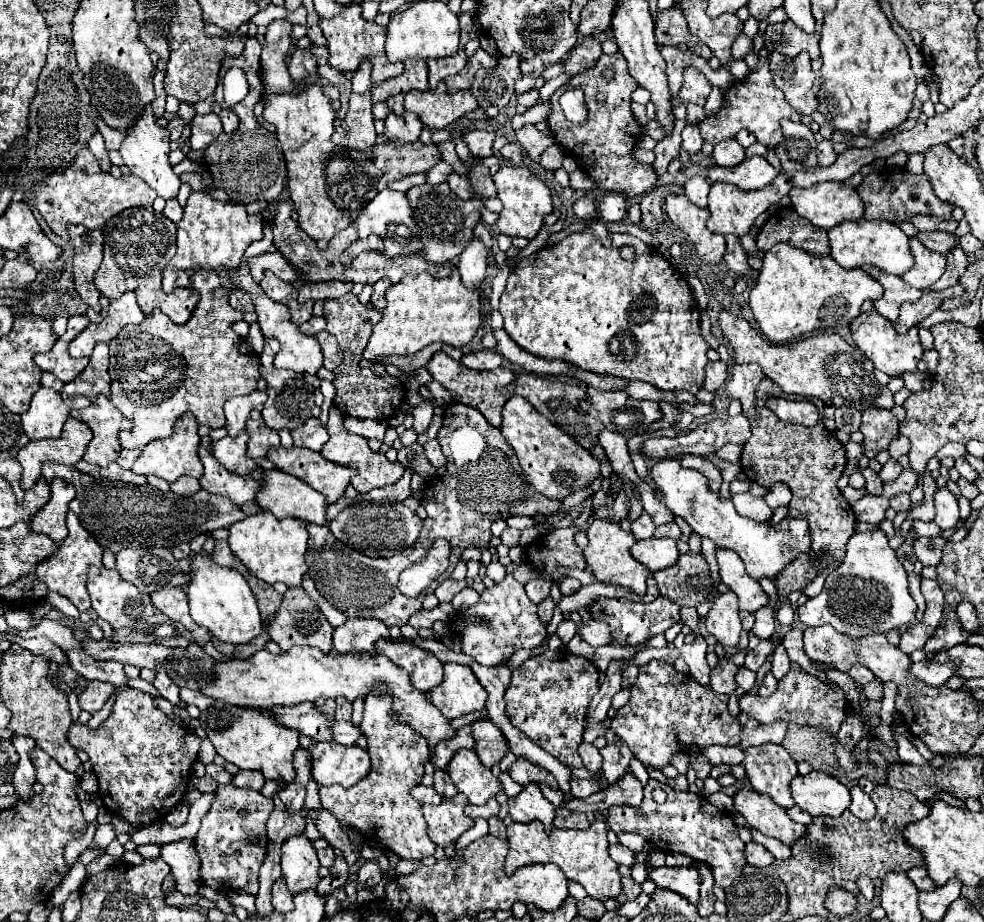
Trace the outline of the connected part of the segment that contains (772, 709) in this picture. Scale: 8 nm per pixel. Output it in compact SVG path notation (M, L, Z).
M793 663L789 673L779 681L779 687L773 695L769 695L769 697L743 695L743 697L739 697L739 709L761 723L775 723L775 721L783 719L787 723L803 723L803 725L821 727L835 735L839 731L839 725L845 719L847 701L839 687L825 685L823 681L805 673L799 665Z

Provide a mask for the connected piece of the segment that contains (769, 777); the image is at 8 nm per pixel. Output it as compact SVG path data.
M765 743L759 747L743 749L743 769L753 789L759 793L767 793L779 807L793 807L793 799L789 793L789 783L797 777L795 759L775 743Z

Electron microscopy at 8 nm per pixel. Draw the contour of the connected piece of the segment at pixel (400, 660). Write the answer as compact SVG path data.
M379 639L375 643L375 651L405 669L411 677L413 687L417 687L419 691L431 691L443 681L443 665L439 663L439 659L433 653L413 645L411 641Z

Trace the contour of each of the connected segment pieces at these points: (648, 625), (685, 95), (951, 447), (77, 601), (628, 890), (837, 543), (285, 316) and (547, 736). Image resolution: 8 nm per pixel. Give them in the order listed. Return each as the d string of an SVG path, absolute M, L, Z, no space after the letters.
M659 595L655 601L651 603L633 603L633 601L617 601L617 599L593 599L587 605L587 611L591 613L593 619L603 621L611 627L611 643L627 643L627 645L641 645L647 639L651 639L657 633L665 633L671 625L675 625L681 617L679 617L679 607L665 599L663 595Z
M687 67L683 75L685 75L685 79L683 79L681 89L679 89L679 95L671 97L671 105L673 107L677 107L677 105L691 105L691 103L693 105L705 105L705 99L711 93L713 85L695 67Z
M947 443L945 447L941 447L939 451L937 451L937 457L945 457L945 455L949 455L949 457L963 457L963 453L965 453L965 447L963 445L957 445L957 443Z
M71 511L67 513L67 529L69 529L67 539L63 539L63 543L59 545L59 549L53 555L39 561L35 575L41 583L45 583L49 587L49 591L57 591L59 595L67 597L79 611L87 611L89 605L91 605L89 593L87 593L87 587L85 587L87 569L89 569L89 565L101 567L103 547L89 535L89 531L85 531L85 527L81 527L77 515L73 515Z
M625 877L625 879L623 879L623 889L621 889L621 895L617 895L615 899L621 903L621 901L635 899L639 893L641 893L641 887L639 887L639 885L637 885L631 877Z
M765 378L756 389L756 407L760 406L759 419L751 419L753 437L743 445L741 469L751 481L757 481L765 488L776 482L787 483L793 491L793 499L789 503L789 517L809 521L809 535L813 537L811 553L821 549L835 551L823 563L815 565L811 563L811 553L803 553L793 559L793 563L781 569L775 579L775 587L779 603L785 603L791 591L803 591L829 565L845 557L845 545L855 533L855 513L837 487L837 479L843 475L847 463L843 443L831 431L825 429L823 421L819 421L815 427L793 425L781 421L771 409L763 407L768 397L767 383L773 385L769 378Z
M241 263L233 273L231 273L231 283L237 287L237 289L243 289L247 291L251 297L253 297L253 303L255 303L255 313L257 313L257 321L261 325L261 333L265 337L277 337L279 343L281 343L281 351L275 355L275 367L281 367L281 369L291 369L291 371L297 371L297 373L317 373L317 369L323 365L323 355L321 355L321 347L317 343L317 339L313 335L305 335L299 331L297 323L291 321L291 313L289 313L289 307L285 303L277 303L273 299L269 299L261 287L253 281L251 277L251 271L247 267L247 263Z
M561 647L527 659L513 671L519 683L511 683L505 691L509 721L561 763L583 767L577 749L583 743L589 701L599 691L597 667L585 657L573 655L567 647Z

